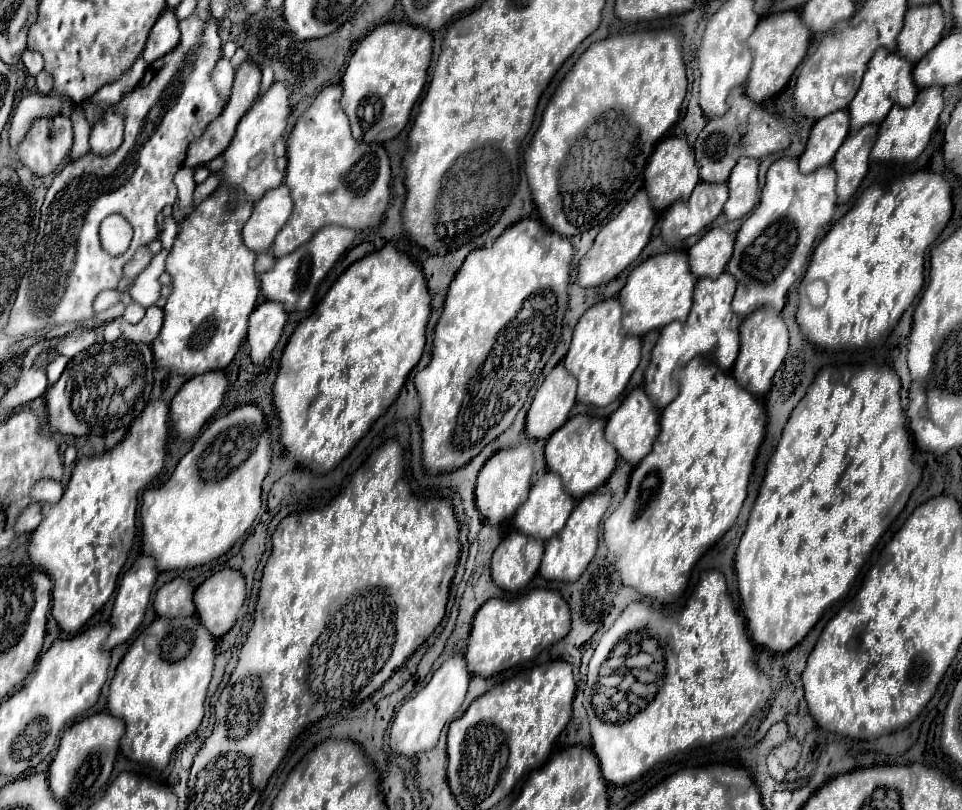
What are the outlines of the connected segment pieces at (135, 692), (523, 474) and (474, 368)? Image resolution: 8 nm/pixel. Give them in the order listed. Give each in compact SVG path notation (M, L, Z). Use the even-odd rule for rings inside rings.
M196 615L174 619L158 617L138 635L116 667L108 689L110 715L126 723L120 747L128 759L148 763L162 771L176 745L198 729L212 679L214 649L214 637L206 633L206 627ZM148 637L152 637L152 645L148 645Z
M528 443L502 449L494 453L490 461L486 461L486 465L478 473L478 487L476 487L476 507L484 515L484 519L498 525L516 513L516 509L528 499L528 491L532 485L530 483L532 467L534 467L534 457L532 457L532 447Z
M520 219L492 245L472 251L450 283L442 317L434 331L434 351L428 367L416 373L420 395L422 461L428 473L454 471L474 459L492 439L504 433L526 401L530 387L550 359L568 305L568 279L574 245L568 237L550 233L538 219Z

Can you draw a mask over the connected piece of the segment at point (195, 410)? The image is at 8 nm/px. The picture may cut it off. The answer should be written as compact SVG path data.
M206 371L182 385L170 403L170 419L180 439L194 437L218 411L228 381L222 371Z

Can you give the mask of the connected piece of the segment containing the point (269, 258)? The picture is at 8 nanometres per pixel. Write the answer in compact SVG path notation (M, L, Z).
M266 251L266 253L258 253L256 255L256 273L260 275L260 273L266 273L266 269L272 269L274 267L274 255L270 253L270 251Z

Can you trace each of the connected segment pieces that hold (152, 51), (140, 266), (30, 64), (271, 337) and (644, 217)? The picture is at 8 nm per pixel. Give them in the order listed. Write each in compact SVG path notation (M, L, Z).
M166 9L156 25L152 27L148 35L142 57L146 63L152 63L160 57L164 57L170 49L174 49L174 45L178 45L180 41L180 31L178 31L178 19L174 15L174 9Z
M140 247L136 253L134 253L134 257L132 257L132 261L124 267L124 279L136 279L146 267L148 267L148 263L150 263L150 253L148 253L148 247Z
M24 51L22 53L22 63L24 63L24 67L26 67L26 71L30 73L30 75L38 75L42 69L44 69L44 61L42 61L42 55L40 53L36 53L36 51Z
M264 301L254 309L248 325L248 345L254 363L262 363L270 357L272 349L280 341L286 319L286 309L282 309L276 301Z
M640 189L622 207L622 211L612 221L608 221L600 229L600 233L596 235L596 241L594 241L592 249L580 261L578 285L582 285L582 287L596 287L596 285L602 285L602 283L608 283L608 281L616 279L626 267L630 267L638 259L638 255L646 247L646 243L650 241L650 233L652 233L654 223L656 223L656 213L654 213L648 197L646 197L646 191Z

